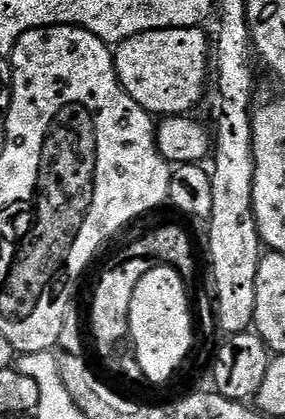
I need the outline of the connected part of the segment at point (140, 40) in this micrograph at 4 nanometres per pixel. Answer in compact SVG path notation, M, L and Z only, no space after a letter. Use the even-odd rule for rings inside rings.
M187 26L186 28L166 28L165 30L151 30L142 32L138 36L128 38L115 47L114 57L116 60L116 74L120 78L120 83L124 86L124 91L132 97L142 107L153 116L184 116L199 104L204 98L204 85L210 82L210 38L203 34L200 26Z

